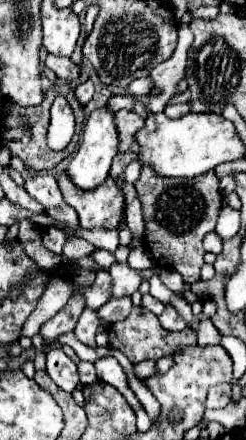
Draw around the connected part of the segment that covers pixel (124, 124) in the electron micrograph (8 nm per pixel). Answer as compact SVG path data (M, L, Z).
M129 110L115 112L115 126L117 126L117 134L119 134L119 152L139 152L139 146L133 140L133 136L143 124L145 124L145 120L139 118L135 112L129 112Z

